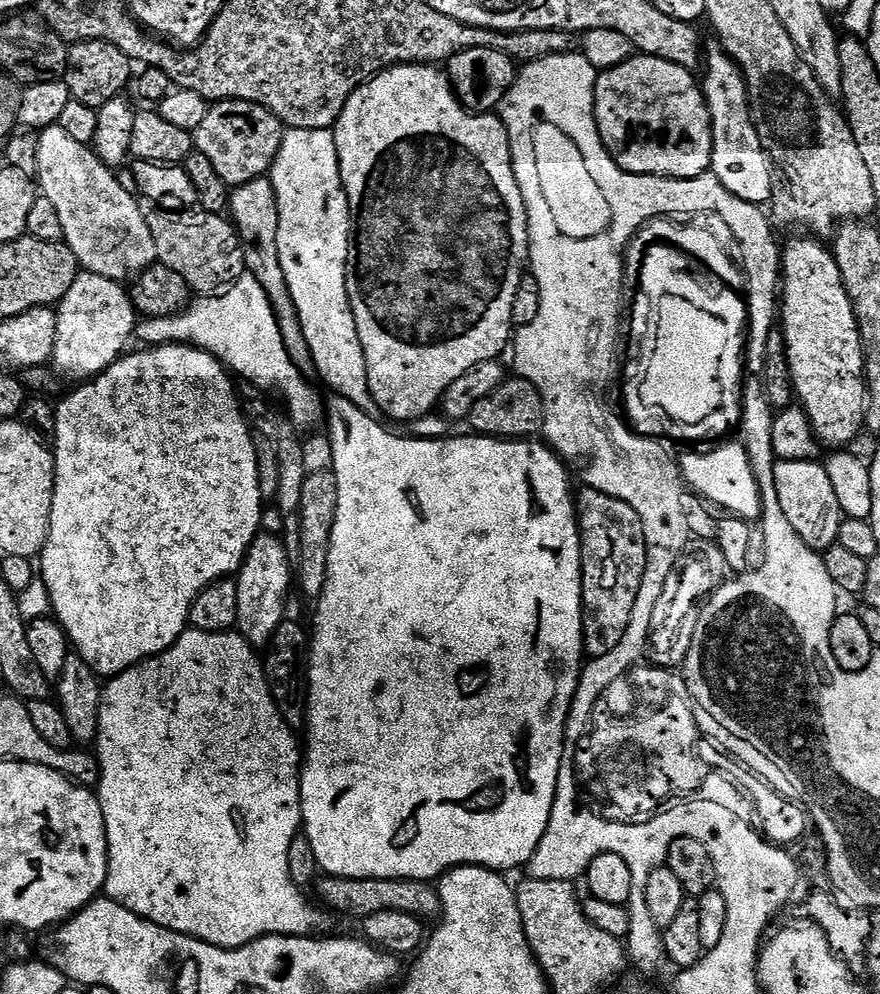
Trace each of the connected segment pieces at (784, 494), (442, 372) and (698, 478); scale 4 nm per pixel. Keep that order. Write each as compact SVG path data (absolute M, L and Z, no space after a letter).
M777 460L774 486L778 486L782 514L786 514L790 526L798 530L798 538L802 538L806 546L821 554L831 548L838 538L842 513L827 467L816 460Z
M398 64L395 68L387 68L384 72L367 80L359 88L352 91L351 98L346 102L342 114L336 120L336 149L338 150L338 162L340 163L340 173L342 182L346 190L348 205L352 211L352 243L348 245L348 261L346 262L346 294L350 298L350 306L354 314L354 322L358 326L358 342L362 342L362 350L366 358L366 370L368 371L368 385L372 395L373 405L377 409L381 408L386 415L392 420L416 420L419 416L424 416L432 407L439 405L444 399L444 392L466 370L478 366L478 362L483 360L494 360L503 357L504 347L509 347L510 341L514 336L514 325L512 322L512 311L514 310L514 294L518 290L518 282L526 274L526 265L529 263L528 258L528 211L522 198L522 190L518 190L518 178L514 178L514 166L512 165L512 151L510 142L506 134L506 126L496 114L481 114L478 112L469 112L461 104L460 99L456 96L456 90L452 86L451 80L439 67L430 64Z
M743 443L726 444L706 454L686 454L678 460L681 475L701 497L712 497L722 504L724 509L734 510L745 515L749 522L757 521L763 513L760 488L750 466L749 454Z

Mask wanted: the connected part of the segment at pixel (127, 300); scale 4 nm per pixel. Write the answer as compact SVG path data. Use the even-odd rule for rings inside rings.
M81 271L60 299L56 314L56 333L51 363L61 377L73 376L84 382L115 364L133 339L138 313L132 305L129 289L121 281L102 274ZM124 348L124 349L123 349ZM64 375L64 376L63 376Z

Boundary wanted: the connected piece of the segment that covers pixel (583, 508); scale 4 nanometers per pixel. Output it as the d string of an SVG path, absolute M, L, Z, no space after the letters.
M587 486L581 489L575 497L575 502L576 522L580 526L584 650L589 657L593 657L610 654L610 650L614 650L614 646L622 642L622 634L626 634L626 626L630 626L630 614L634 614L634 602L638 602L638 586L642 586L642 578L646 574L648 538L642 530L642 518L638 518L634 506L626 506L626 502L618 498L610 498L610 494L602 494Z

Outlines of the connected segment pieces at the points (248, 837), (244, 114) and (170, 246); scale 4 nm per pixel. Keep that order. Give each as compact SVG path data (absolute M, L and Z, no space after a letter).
M191 626L184 629L183 634L179 636L167 648L161 652L159 656L151 656L150 659L144 661L143 664L136 665L135 668L127 668L118 676L113 676L103 685L100 694L100 731L94 741L94 755L100 762L100 782L98 785L98 795L100 797L100 805L102 806L102 814L106 822L106 838L108 839L108 873L106 874L106 882L104 883L104 892L107 899L118 902L126 910L130 910L134 914L138 914L144 920L154 922L158 926L162 926L166 930L174 930L183 936L193 936L196 940L205 940L207 944L213 944L219 948L241 948L255 940L261 940L263 936L310 936L315 937L317 934L324 934L328 928L328 920L324 916L316 916L317 905L315 903L308 904L308 900L303 896L301 885L298 885L290 878L290 862L288 855L290 854L290 842L294 842L294 838L301 835L302 817L300 814L300 770L302 767L302 744L296 741L297 733L282 718L282 714L278 710L278 706L274 702L274 698L270 694L270 686L268 685L268 676L264 672L264 665L261 657L258 655L257 649L249 644L245 636L240 635L239 631L229 630L227 632L207 632L206 630L198 630Z
M217 100L198 122L194 148L213 167L220 182L234 189L239 184L267 177L284 141L286 126L274 113L245 100Z
M145 200L141 201L140 209L154 237L157 261L181 274L193 293L217 295L245 275L247 268L241 242L229 219L217 214L188 212L183 215L182 223L173 213L156 209Z

